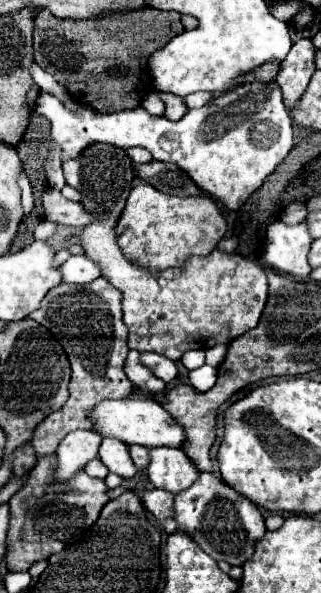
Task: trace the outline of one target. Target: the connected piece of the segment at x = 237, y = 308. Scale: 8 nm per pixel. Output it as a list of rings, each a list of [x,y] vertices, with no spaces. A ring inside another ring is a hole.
[[[89,144],[77,158],[63,162],[63,174],[67,184],[81,192],[83,208],[95,216],[95,222],[83,226],[79,246],[123,296],[129,350],[155,352],[177,362],[187,350],[227,344],[257,326],[267,304],[269,282],[265,268],[255,260],[215,250],[207,256],[189,256],[183,266],[157,272],[121,254],[115,226],[135,180],[133,162],[125,150],[111,144]]]

